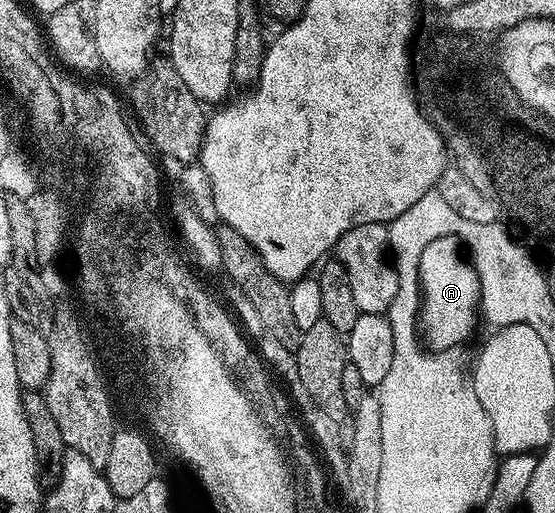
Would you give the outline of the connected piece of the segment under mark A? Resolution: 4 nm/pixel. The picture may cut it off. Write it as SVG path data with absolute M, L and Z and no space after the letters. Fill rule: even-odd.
M437 241L437 245L429 245L429 253L425 253L425 289L429 289L429 313L425 313L425 325L429 325L429 337L433 337L437 345L453 345L453 341L461 341L465 333L475 333L481 317L477 281L473 281L473 273L461 265L453 241Z

